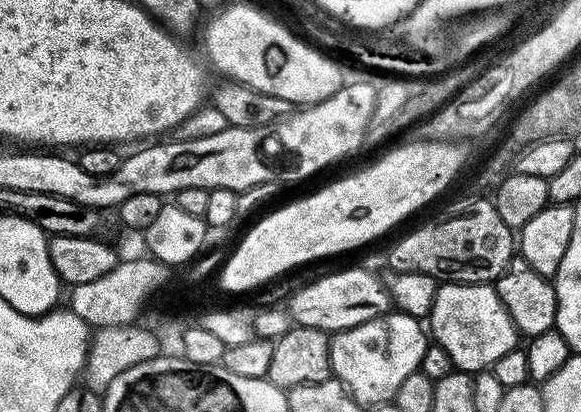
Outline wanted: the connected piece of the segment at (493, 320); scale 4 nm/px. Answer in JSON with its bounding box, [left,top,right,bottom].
[429,282,517,372]

